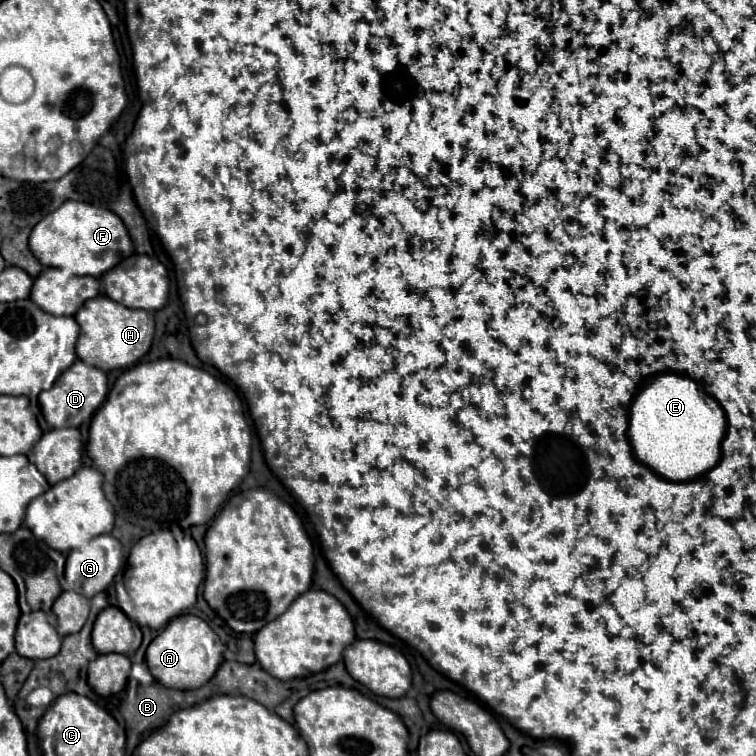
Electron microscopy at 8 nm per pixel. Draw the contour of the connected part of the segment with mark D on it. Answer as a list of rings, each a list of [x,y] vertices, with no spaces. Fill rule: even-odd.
[[[77,360],[65,372],[65,376],[61,374],[55,380],[55,386],[51,386],[51,390],[45,390],[43,394],[39,394],[39,404],[41,404],[41,410],[43,410],[47,424],[51,428],[55,428],[55,426],[75,426],[75,428],[79,428],[83,422],[91,420],[95,410],[103,404],[107,392],[109,392],[107,374],[99,368],[87,366],[85,362]]]

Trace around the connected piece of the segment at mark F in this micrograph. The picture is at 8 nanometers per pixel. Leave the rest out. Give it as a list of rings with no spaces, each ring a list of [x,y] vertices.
[[[65,202],[35,224],[29,236],[29,250],[43,266],[63,268],[75,276],[101,278],[123,258],[133,254],[133,242],[129,240],[123,220],[115,212],[87,202]]]

